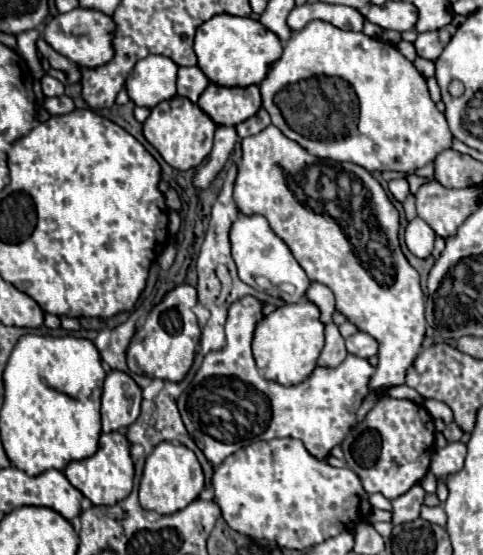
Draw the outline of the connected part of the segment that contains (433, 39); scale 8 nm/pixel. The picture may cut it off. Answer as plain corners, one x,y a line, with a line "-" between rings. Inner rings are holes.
448,24
448,26
440,28
440,30
418,34
418,38
414,42
418,56
422,56
426,60
436,60
442,54
442,50
444,50
446,42
450,40
450,36
454,34
454,30
456,28
452,24

